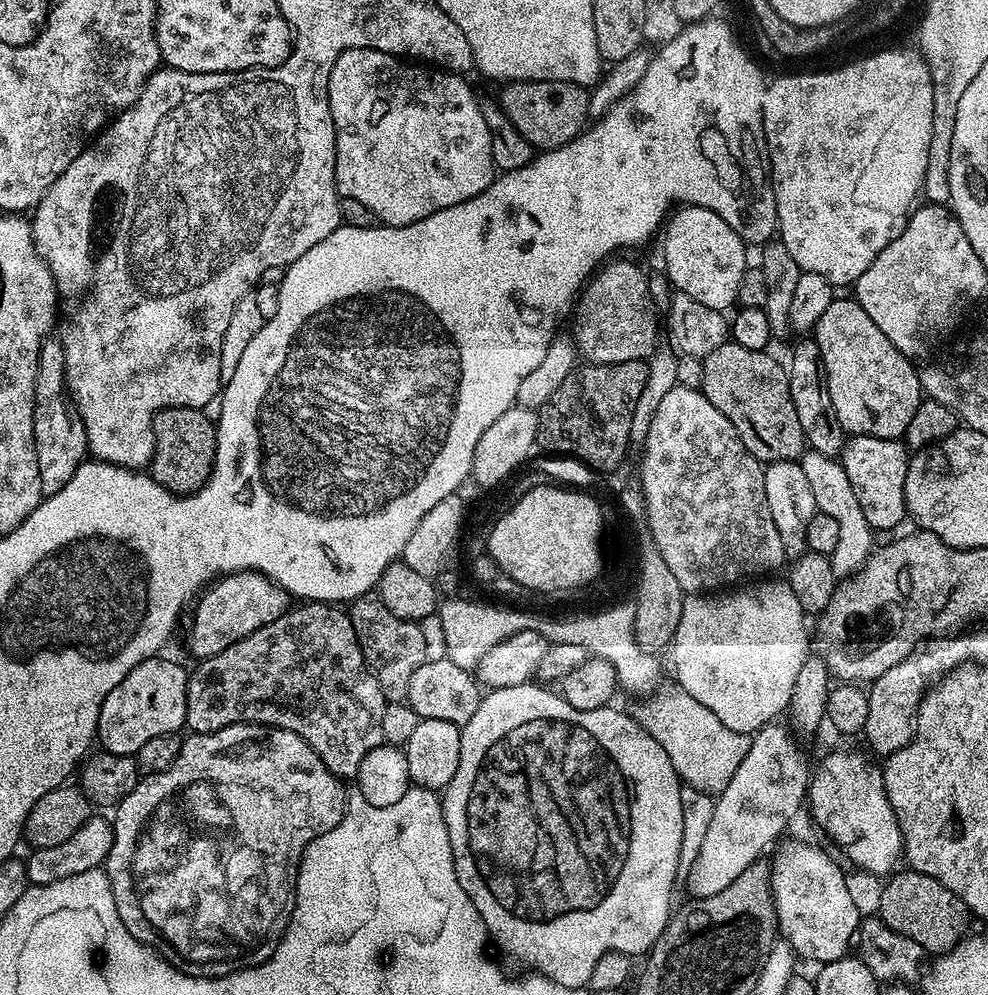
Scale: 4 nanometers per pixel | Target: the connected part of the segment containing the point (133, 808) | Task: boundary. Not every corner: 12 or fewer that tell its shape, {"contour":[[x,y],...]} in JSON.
{"contour":[[263,724],[115,805],[126,930],[202,978],[272,957],[341,777]]}

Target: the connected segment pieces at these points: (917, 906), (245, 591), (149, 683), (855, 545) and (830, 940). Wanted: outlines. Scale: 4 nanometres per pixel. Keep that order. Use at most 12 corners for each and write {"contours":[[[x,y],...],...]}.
{"contours":[[[896,870],[878,915],[928,954],[965,939],[968,907],[942,882]],[[261,572],[219,577],[195,604],[202,661],[274,622],[290,597]],[[144,660],[106,694],[103,751],[185,727],[189,673]],[[800,457],[817,512],[838,522],[837,578],[874,551],[874,530],[839,459]],[[822,849],[770,860],[779,935],[801,961],[849,955],[862,919]]]}

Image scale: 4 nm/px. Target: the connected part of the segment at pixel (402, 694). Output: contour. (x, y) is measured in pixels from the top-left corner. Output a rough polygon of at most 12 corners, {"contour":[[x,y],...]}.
{"contour":[[376,594],[351,601],[365,662],[385,701],[407,701],[426,660],[419,623]]}

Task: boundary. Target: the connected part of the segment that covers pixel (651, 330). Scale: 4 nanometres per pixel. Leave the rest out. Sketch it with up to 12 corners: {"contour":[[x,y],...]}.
{"contour":[[605,263],[574,308],[589,364],[657,351],[649,277]]}

